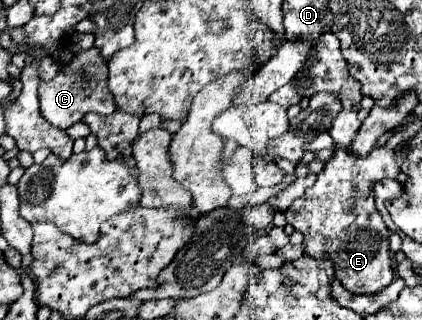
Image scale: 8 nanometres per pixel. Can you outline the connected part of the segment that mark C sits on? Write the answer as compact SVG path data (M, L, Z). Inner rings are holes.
M95 47L77 53L67 65L63 65L57 75L49 83L39 85L39 101L41 101L41 115L51 125L59 129L69 129L75 123L81 123L85 113L95 111L99 115L111 115L115 111L113 95L107 87L107 63L95 51Z

